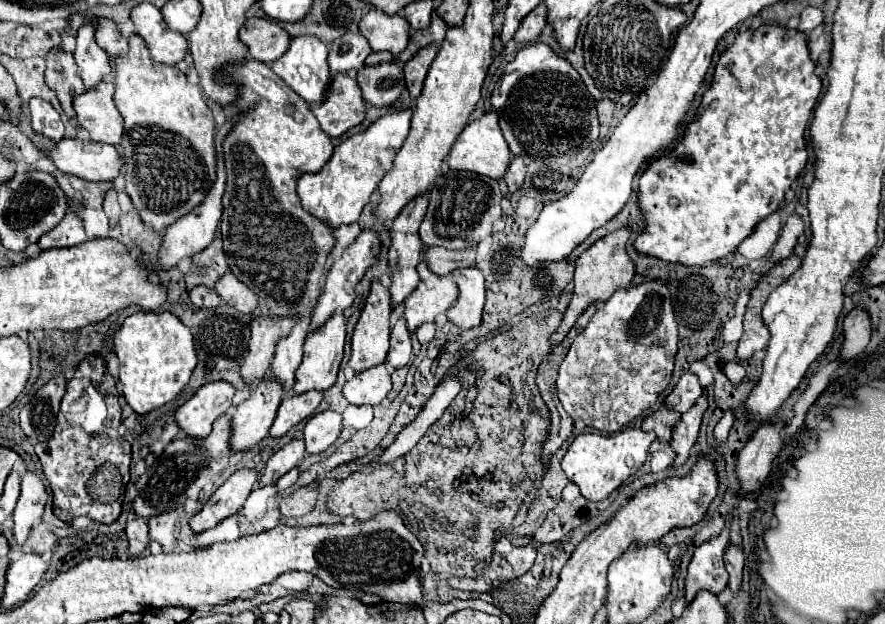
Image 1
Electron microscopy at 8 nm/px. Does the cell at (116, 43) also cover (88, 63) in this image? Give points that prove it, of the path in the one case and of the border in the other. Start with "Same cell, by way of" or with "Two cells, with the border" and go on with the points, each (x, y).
Two cells, with the border (96, 19), (99, 22), (95, 33), (97, 45), (103, 51), (106, 51), (109, 54), (110, 60), (113, 61)

